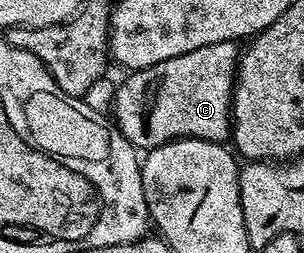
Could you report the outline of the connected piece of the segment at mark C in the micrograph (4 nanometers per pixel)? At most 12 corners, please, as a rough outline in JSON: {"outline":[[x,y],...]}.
{"outline":[[201,46],[118,83],[138,150],[232,131],[240,53]]}

